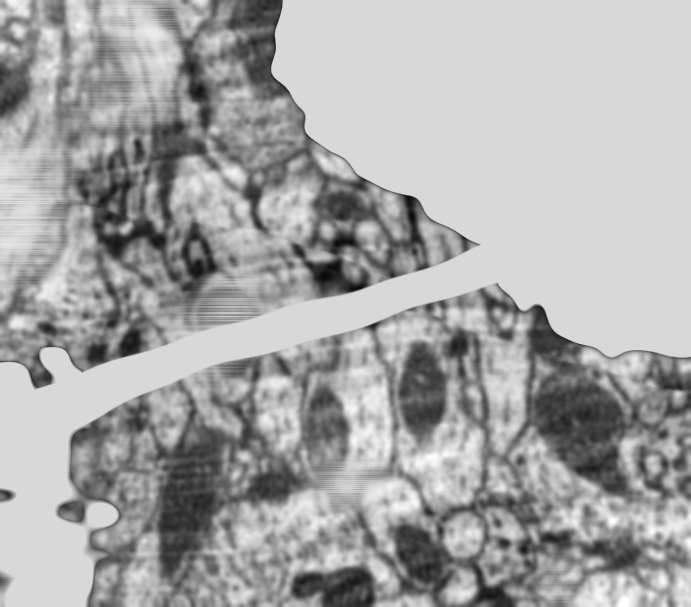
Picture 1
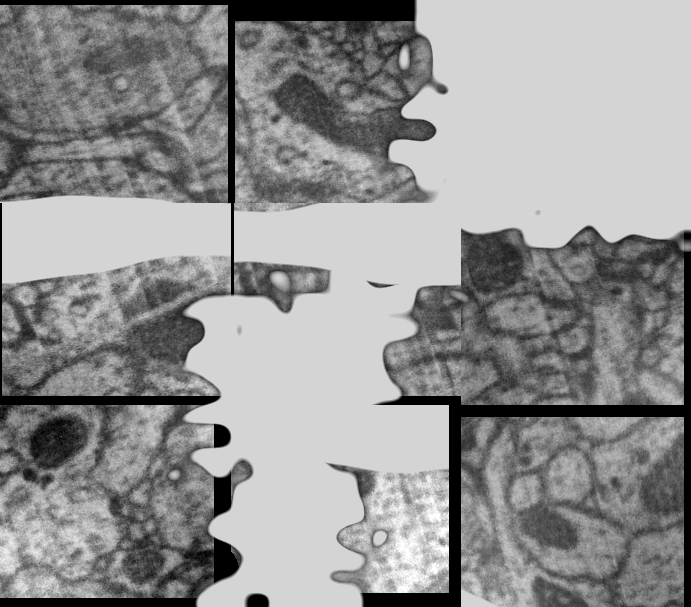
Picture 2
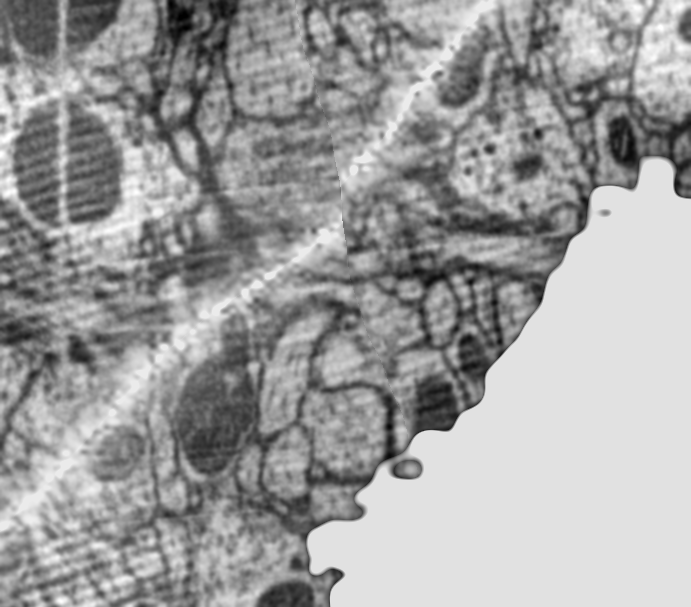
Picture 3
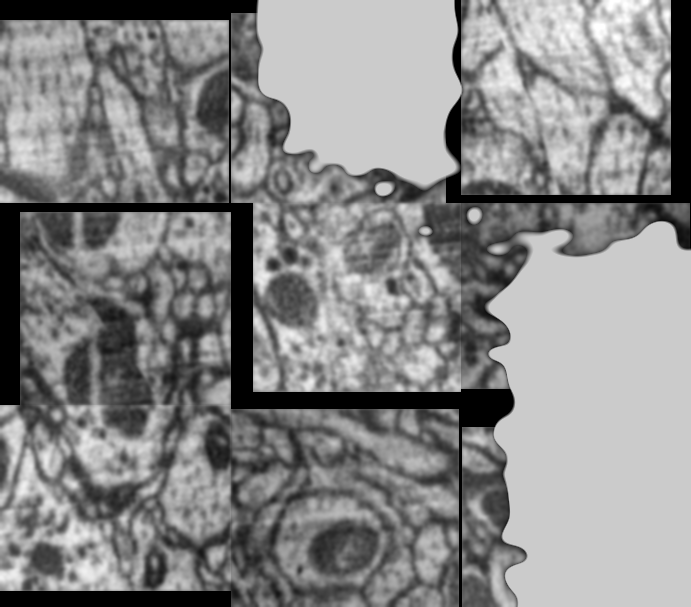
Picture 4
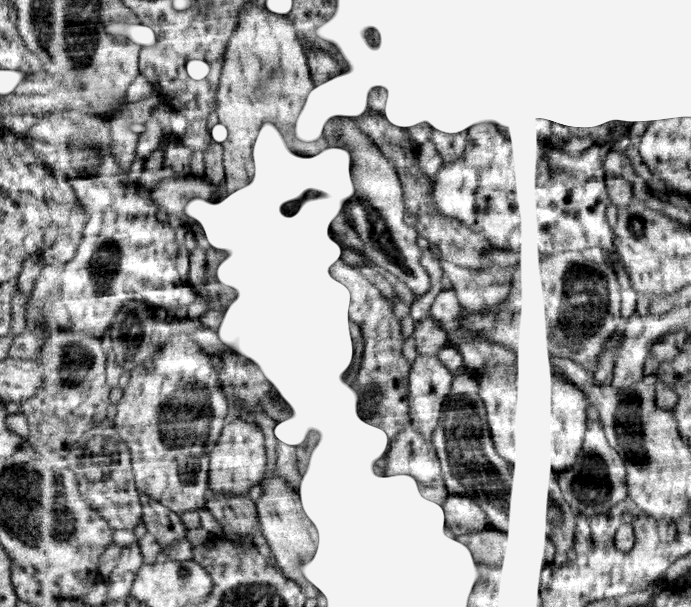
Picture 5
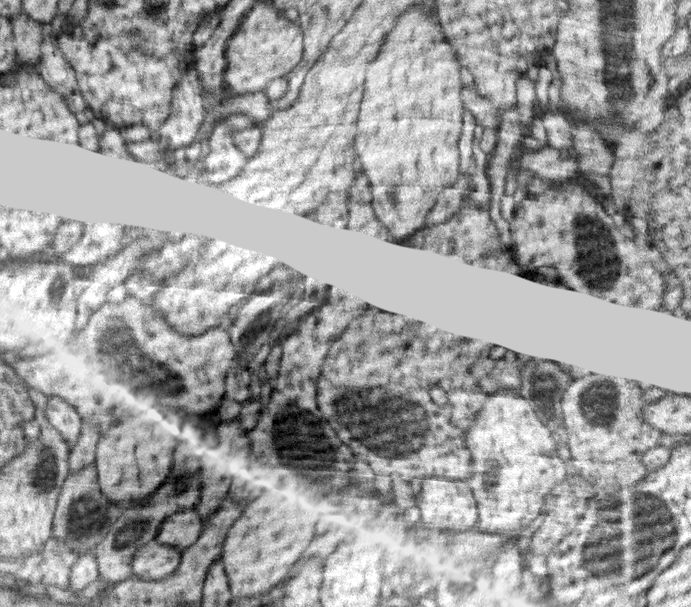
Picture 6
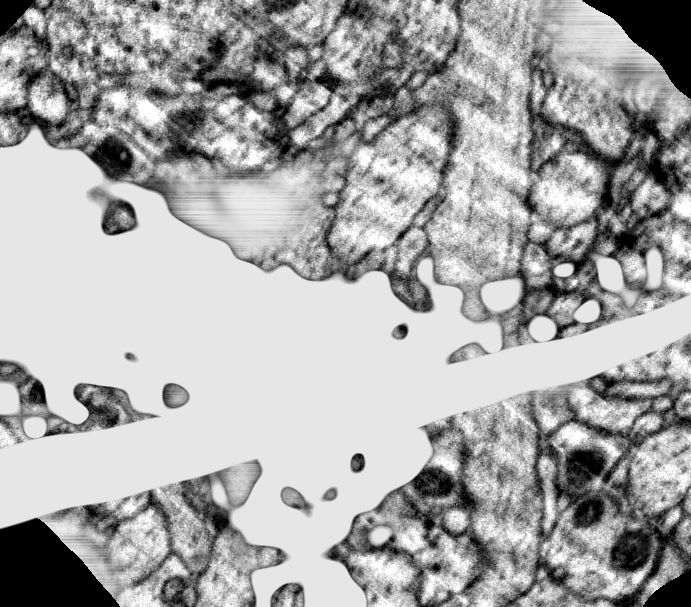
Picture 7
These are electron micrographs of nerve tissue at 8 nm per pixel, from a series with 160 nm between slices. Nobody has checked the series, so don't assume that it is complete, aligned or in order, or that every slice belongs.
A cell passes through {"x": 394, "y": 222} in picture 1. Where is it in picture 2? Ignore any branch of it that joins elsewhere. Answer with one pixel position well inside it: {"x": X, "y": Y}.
{"x": 371, "y": 145}

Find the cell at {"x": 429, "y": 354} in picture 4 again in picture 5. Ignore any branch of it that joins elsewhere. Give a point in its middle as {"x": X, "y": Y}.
{"x": 168, "y": 586}

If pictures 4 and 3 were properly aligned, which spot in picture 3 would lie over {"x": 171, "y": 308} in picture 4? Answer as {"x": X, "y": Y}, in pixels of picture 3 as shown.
{"x": 155, "y": 136}

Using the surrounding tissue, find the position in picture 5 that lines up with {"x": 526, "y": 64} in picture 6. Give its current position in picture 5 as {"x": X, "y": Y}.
{"x": 168, "y": 98}

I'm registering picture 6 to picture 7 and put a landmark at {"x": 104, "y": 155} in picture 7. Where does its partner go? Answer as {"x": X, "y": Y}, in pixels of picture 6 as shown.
{"x": 609, "y": 409}

